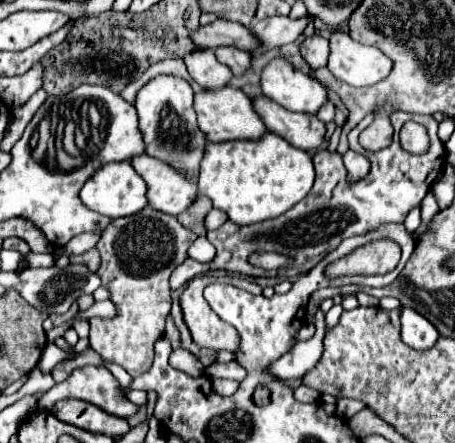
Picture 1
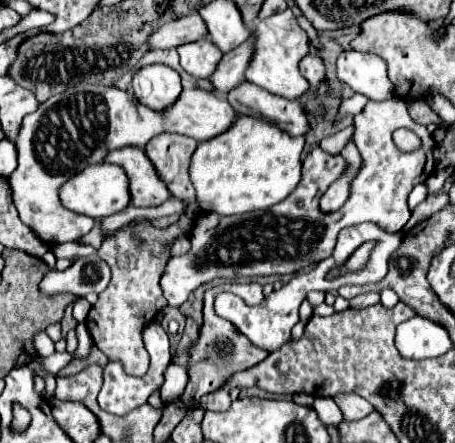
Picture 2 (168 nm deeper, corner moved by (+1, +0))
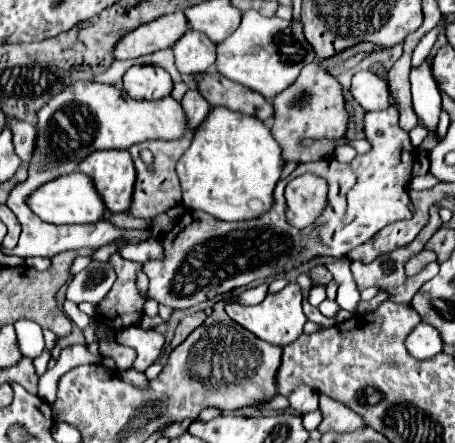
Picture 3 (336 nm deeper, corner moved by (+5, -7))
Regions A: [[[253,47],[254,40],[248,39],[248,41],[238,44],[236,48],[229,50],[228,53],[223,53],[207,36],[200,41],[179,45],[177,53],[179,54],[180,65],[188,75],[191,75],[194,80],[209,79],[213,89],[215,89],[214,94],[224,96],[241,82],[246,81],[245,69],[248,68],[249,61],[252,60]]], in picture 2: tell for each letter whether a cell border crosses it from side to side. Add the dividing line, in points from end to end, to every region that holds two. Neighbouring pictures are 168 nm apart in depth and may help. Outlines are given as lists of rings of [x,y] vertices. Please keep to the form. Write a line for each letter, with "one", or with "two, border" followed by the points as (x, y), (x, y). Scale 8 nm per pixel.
A: two, border (224, 53), (216, 65), (217, 67), (208, 78)

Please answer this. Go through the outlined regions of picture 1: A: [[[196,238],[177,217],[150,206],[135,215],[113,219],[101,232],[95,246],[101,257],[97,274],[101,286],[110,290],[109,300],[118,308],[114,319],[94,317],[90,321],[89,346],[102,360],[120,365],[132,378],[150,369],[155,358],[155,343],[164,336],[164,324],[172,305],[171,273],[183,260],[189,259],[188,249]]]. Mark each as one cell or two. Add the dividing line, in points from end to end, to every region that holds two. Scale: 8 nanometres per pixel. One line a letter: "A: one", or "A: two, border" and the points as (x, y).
A: one

